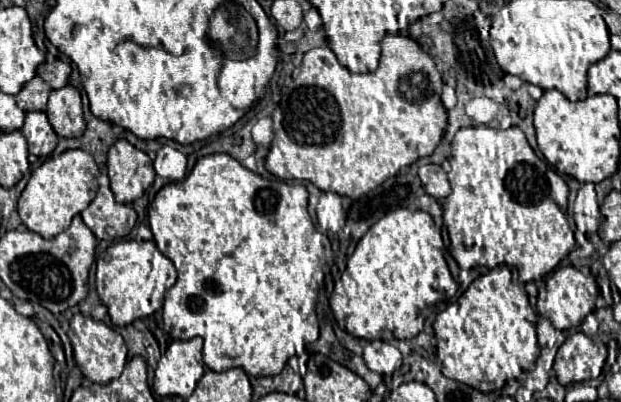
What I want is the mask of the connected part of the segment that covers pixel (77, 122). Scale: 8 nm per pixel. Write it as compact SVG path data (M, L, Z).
M71 84L51 92L47 116L49 116L49 124L53 126L57 136L75 138L85 132L81 94Z

